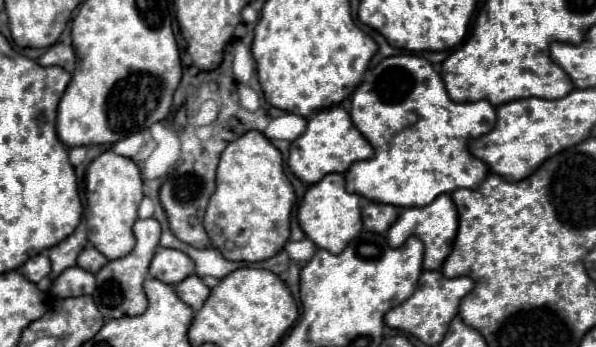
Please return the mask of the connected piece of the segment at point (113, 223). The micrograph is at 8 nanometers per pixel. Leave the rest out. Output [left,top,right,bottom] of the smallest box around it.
[86,149,142,259]

